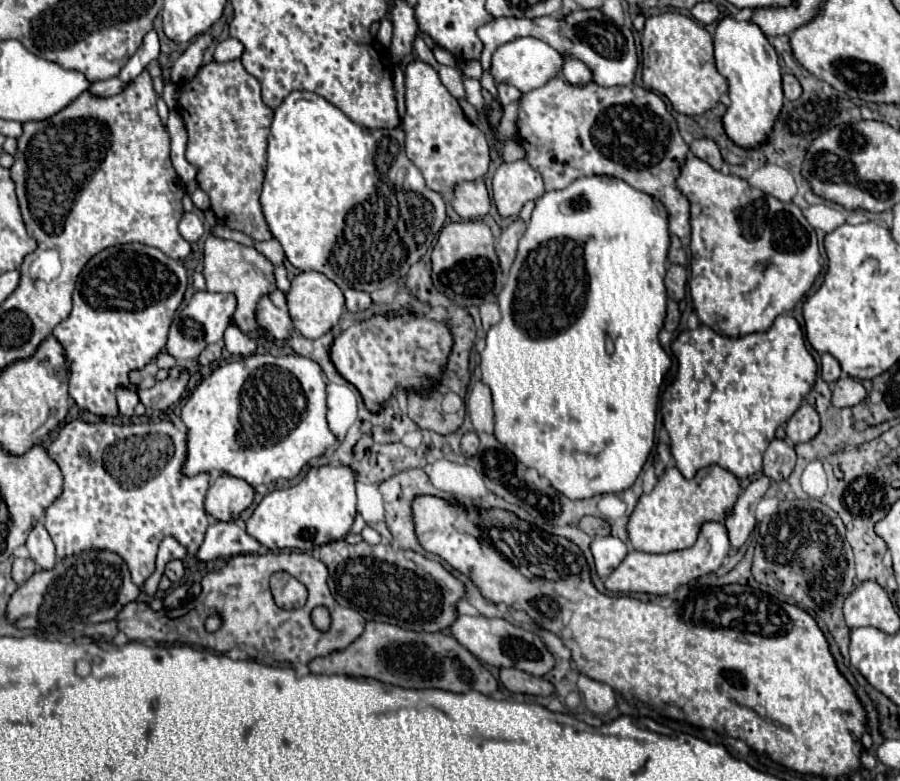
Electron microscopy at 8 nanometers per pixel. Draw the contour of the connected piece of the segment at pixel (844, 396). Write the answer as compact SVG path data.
M841 377L833 385L833 405L835 407L853 407L867 397L865 387L853 377Z

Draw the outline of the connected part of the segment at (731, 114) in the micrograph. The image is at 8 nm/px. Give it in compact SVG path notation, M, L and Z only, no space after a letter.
M733 17L721 19L715 31L715 65L729 83L731 105L723 115L725 133L729 133L729 139L737 141L737 145L745 145L745 149L761 145L761 141L769 137L769 129L773 129L773 121L777 121L777 113L781 113L783 105L781 69L773 45L755 23L735 21Z

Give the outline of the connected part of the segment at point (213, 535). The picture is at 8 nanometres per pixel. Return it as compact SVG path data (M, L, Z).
M213 523L207 533L205 541L195 553L197 561L213 561L219 557L233 557L241 553L259 553L261 543L237 523Z

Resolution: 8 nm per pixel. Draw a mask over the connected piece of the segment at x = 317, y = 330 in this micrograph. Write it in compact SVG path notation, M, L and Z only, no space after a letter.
M307 271L307 273L299 273L293 277L291 289L287 293L287 305L289 305L289 315L291 315L295 331L299 331L303 337L317 339L339 321L343 313L345 297L341 289L331 279L327 279L323 273Z

